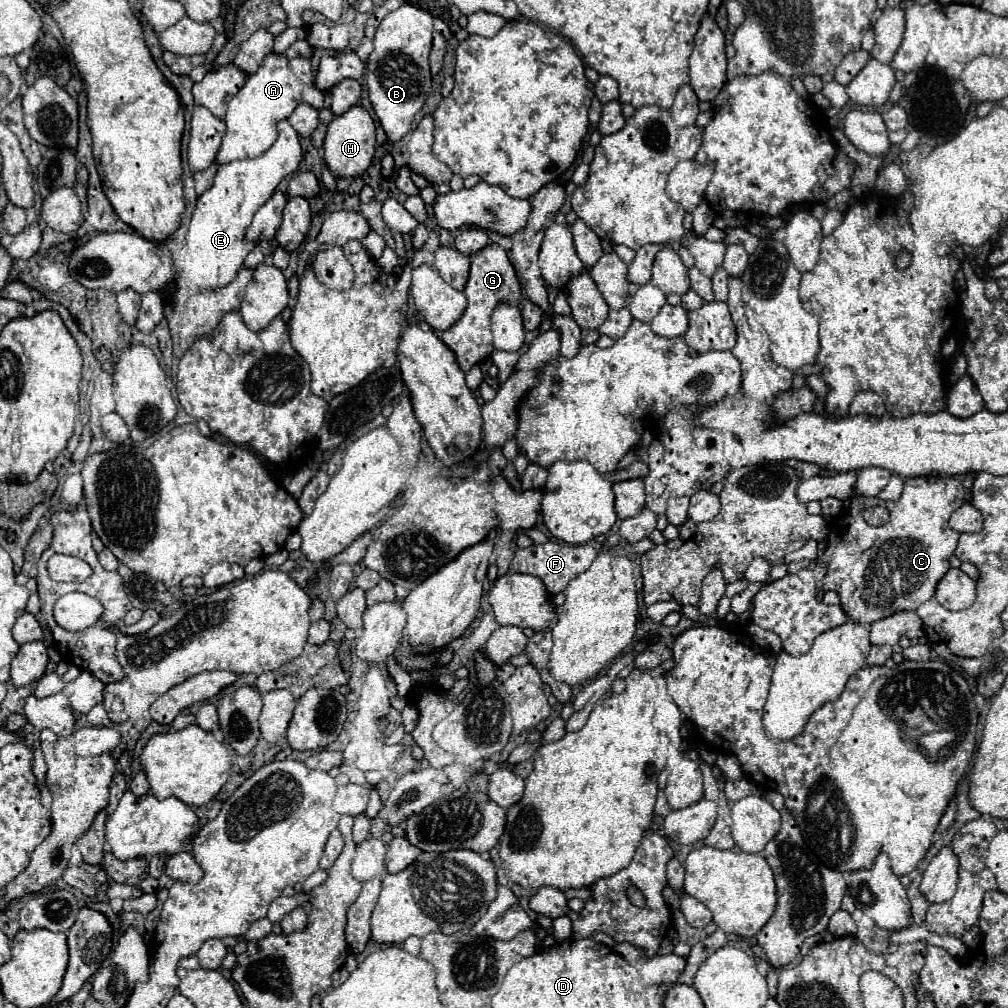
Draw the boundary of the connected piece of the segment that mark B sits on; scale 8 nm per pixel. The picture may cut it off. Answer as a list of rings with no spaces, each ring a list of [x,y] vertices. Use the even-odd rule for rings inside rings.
[[[403,4],[395,12],[389,12],[373,38],[375,50],[369,56],[367,62],[367,90],[369,90],[369,100],[373,104],[373,110],[379,118],[381,126],[392,142],[400,141],[411,128],[415,114],[421,110],[429,90],[431,90],[431,74],[429,74],[429,50],[431,50],[431,40],[433,40],[433,16],[421,8],[415,8],[411,4]]]

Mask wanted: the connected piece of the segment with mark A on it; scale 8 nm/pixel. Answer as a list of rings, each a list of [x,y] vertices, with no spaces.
[[[271,52],[259,66],[257,72],[249,74],[245,86],[229,100],[227,104],[227,114],[225,114],[225,124],[227,124],[227,134],[223,138],[223,144],[217,152],[215,162],[217,164],[225,164],[231,160],[239,160],[239,158],[255,158],[261,156],[267,148],[271,148],[271,144],[275,142],[275,126],[279,120],[285,120],[299,104],[301,104],[301,84],[297,82],[297,78],[293,76],[293,72],[289,70],[289,60],[285,54],[275,54]]]

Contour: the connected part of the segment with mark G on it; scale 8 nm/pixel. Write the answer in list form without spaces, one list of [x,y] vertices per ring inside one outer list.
[[[487,244],[485,248],[481,248],[479,252],[471,256],[471,274],[465,286],[465,296],[469,300],[467,310],[451,328],[447,328],[441,334],[441,340],[455,352],[457,362],[463,368],[463,372],[469,372],[475,364],[489,358],[489,354],[493,352],[493,338],[491,338],[491,328],[489,328],[493,310],[501,302],[517,306],[521,298],[521,284],[517,280],[517,272],[507,252],[501,246]]]

